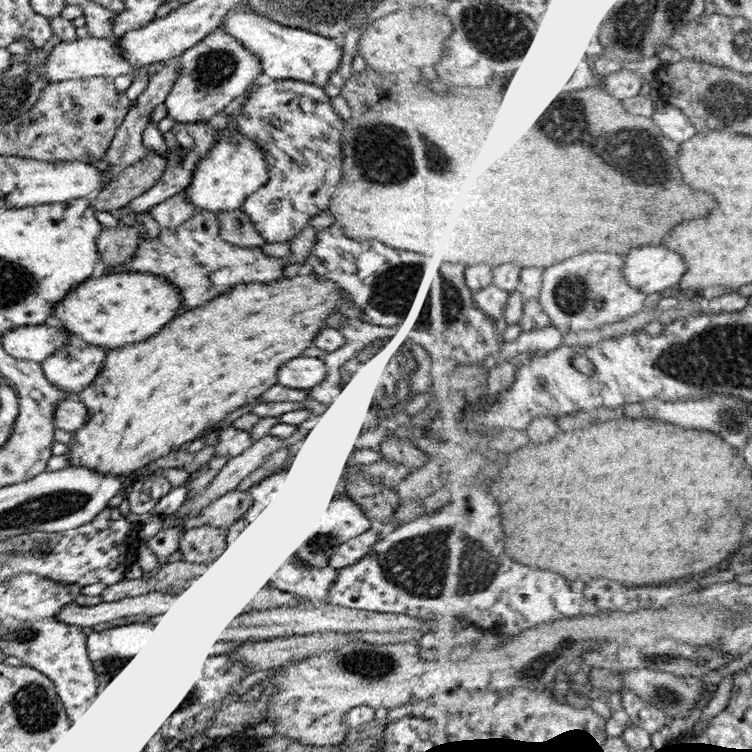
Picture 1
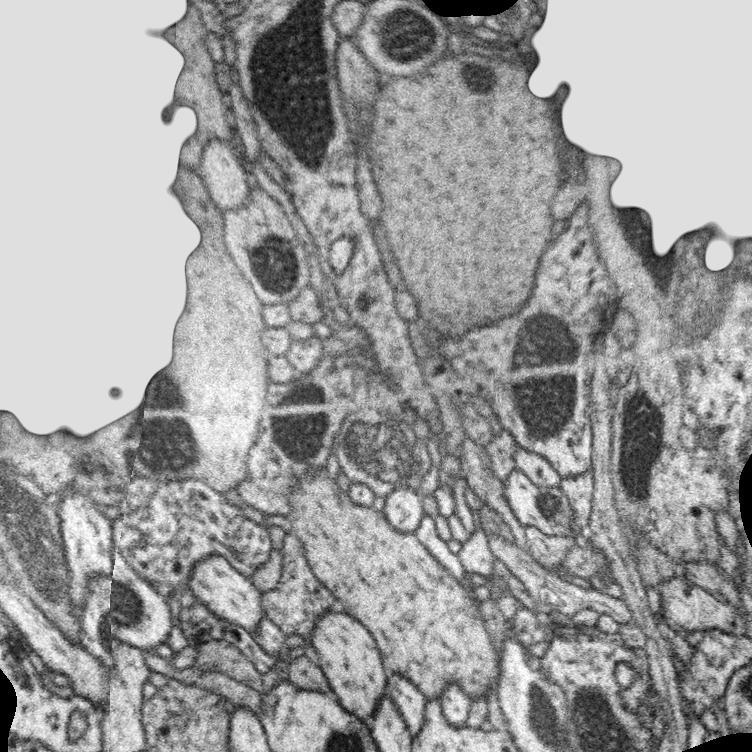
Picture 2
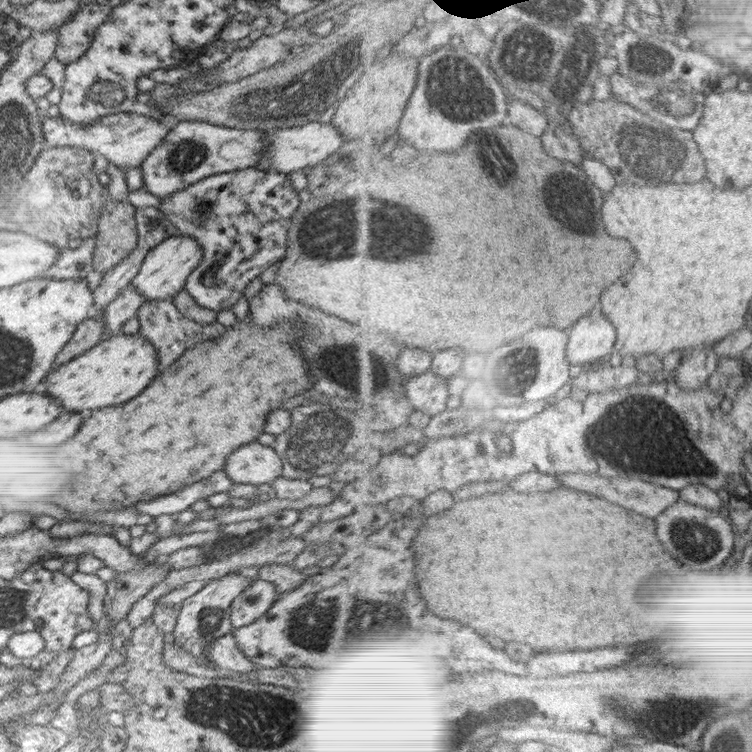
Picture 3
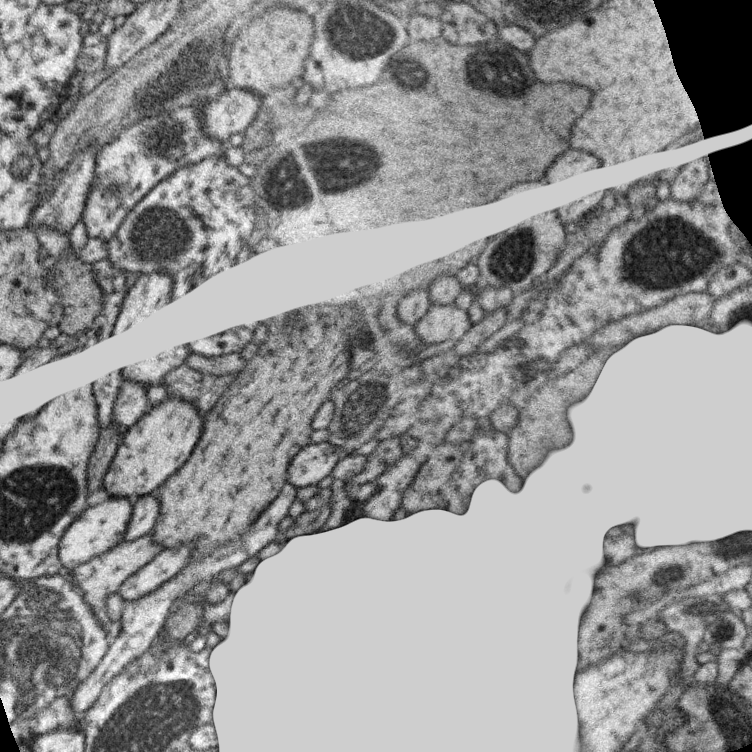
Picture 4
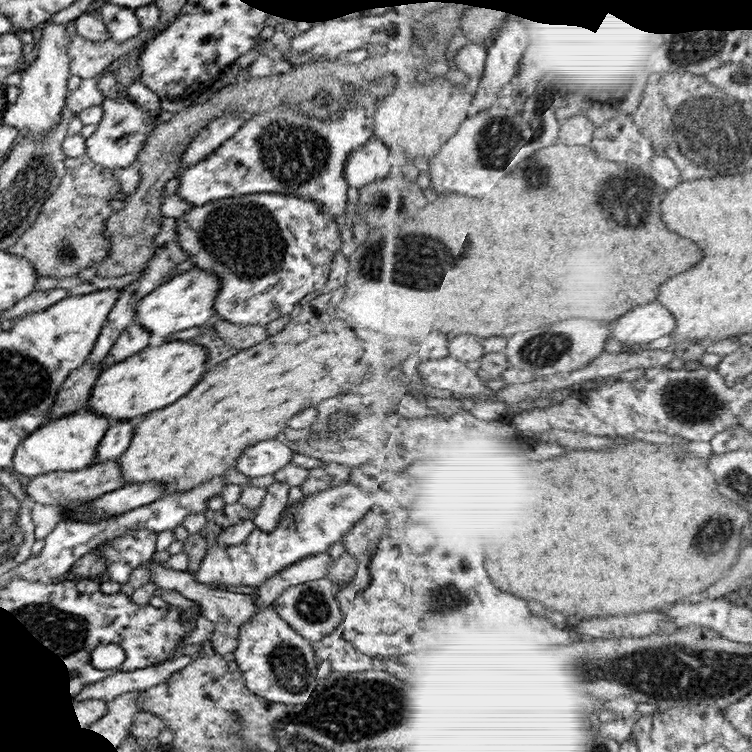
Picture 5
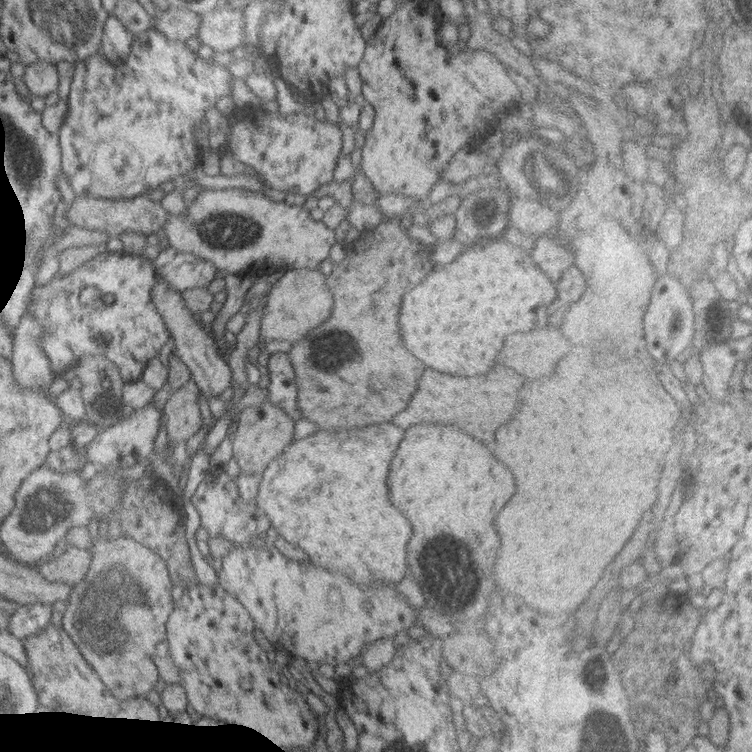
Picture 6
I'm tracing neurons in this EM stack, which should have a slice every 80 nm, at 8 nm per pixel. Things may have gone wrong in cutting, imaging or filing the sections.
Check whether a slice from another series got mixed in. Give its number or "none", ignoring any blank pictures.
6

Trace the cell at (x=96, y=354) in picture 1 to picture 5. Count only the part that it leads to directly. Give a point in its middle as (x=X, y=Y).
(x=116, y=440)

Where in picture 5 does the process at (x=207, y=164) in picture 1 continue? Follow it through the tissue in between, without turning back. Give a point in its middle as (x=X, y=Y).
(x=184, y=302)

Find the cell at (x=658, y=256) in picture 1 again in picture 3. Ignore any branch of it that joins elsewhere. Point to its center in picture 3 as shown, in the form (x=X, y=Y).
(x=593, y=337)

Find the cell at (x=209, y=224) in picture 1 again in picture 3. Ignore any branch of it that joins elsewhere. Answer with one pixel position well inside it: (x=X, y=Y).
(x=163, y=324)

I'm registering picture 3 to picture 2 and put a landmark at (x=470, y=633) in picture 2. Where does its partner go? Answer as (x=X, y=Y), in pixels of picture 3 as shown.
(x=95, y=509)

